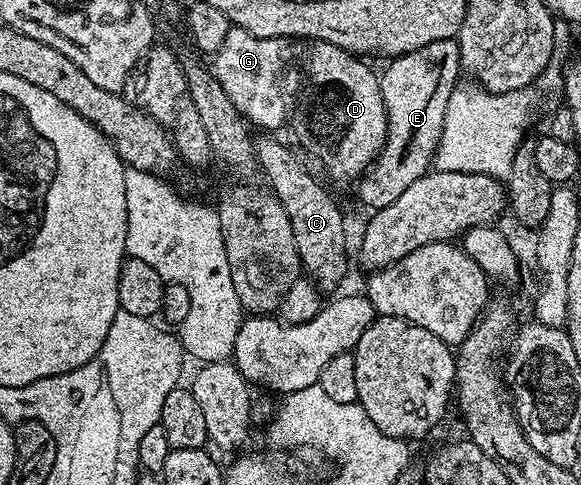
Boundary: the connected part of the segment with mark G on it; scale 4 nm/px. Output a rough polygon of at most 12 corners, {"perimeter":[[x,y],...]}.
{"perimeter":[[232,26],[213,71],[248,125],[287,120],[290,40]]}

